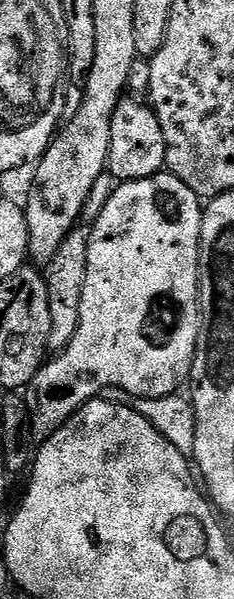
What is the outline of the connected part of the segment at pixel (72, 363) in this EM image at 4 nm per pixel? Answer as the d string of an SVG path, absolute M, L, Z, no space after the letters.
M165 170L156 176L141 180L126 180L117 183L110 202L106 202L106 210L98 214L98 218L90 226L88 238L88 265L86 266L86 286L82 286L82 306L80 307L80 321L74 338L64 347L64 351L53 355L44 367L34 374L34 378L23 393L26 406L30 410L30 430L33 441L49 440L65 422L70 419L83 404L95 400L107 388L117 388L133 398L162 398L171 396L177 391L180 383L189 379L192 370L192 359L196 353L196 343L200 333L200 235L204 221L204 208L200 197L186 186L177 176Z

